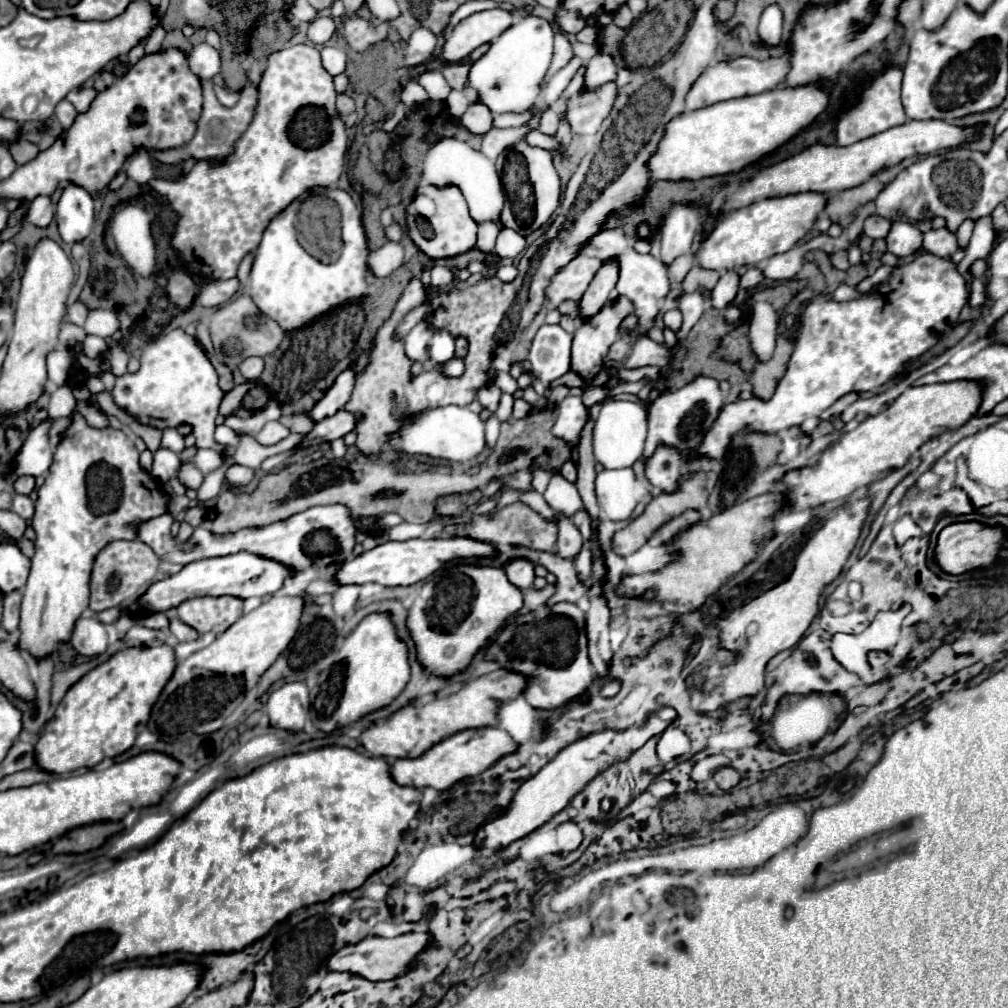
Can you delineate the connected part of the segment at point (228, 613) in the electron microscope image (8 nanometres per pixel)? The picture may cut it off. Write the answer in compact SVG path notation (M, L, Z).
M236 596L192 598L176 608L176 616L200 634L222 634L242 616L242 604L244 600Z

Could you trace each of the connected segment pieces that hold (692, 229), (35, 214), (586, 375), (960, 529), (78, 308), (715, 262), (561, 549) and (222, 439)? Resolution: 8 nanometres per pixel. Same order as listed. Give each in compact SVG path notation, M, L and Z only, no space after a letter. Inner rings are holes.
M686 204L672 206L668 218L662 226L662 244L660 244L660 260L668 266L674 258L686 254L692 246L692 240L702 224L704 210L702 206Z
M46 196L34 198L30 208L28 208L26 220L44 228L44 226L48 226L52 222L52 218L54 218L54 204L52 204L52 200L46 198Z
M618 298L614 304L606 304L596 316L592 316L590 320L582 322L582 326L576 330L574 334L574 342L572 342L572 364L570 370L576 372L584 382L592 380L602 368L604 368L604 360L608 356L608 348L614 344L614 340L618 340L618 326L620 322L634 312L634 304L628 298Z
M954 522L940 530L934 548L934 562L942 568L942 572L952 576L960 576L978 568L990 568L996 562L1004 542L1006 530L1002 526L988 526L984 522Z
M76 300L76 302L68 308L68 320L74 322L74 324L78 324L78 326L84 326L86 316L88 316L88 308L86 308L86 304L82 304L80 300Z
M802 192L802 194L762 200L760 204L750 204L748 208L738 208L730 212L714 232L700 244L698 262L702 268L710 270L734 270L740 266L756 266L762 260L788 252L798 240L802 240L818 214L824 210L828 194L822 192Z
M558 516L558 542L556 542L556 554L562 558L576 558L578 552L582 550L582 536L578 528L570 522L570 518Z
M222 424L222 426L218 426L216 428L216 442L218 444L230 444L230 446L238 446L238 434L232 430L232 428L228 428L226 424Z

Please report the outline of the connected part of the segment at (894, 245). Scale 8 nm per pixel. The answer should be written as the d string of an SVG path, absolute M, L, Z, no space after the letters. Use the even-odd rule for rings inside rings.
M900 220L892 224L890 234L886 236L886 244L888 244L888 252L892 252L894 256L898 258L908 256L922 248L922 232L910 222Z

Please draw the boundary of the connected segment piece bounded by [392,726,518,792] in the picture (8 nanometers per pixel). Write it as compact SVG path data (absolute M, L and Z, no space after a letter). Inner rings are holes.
M486 726L486 728L462 730L462 732L446 738L444 742L432 746L420 758L400 758L400 760L396 760L392 764L392 778L402 786L414 786L414 788L430 786L430 788L436 788L440 792L446 792L456 782L482 774L494 762L498 762L502 756L516 752L516 748L518 748L518 744L502 728Z

